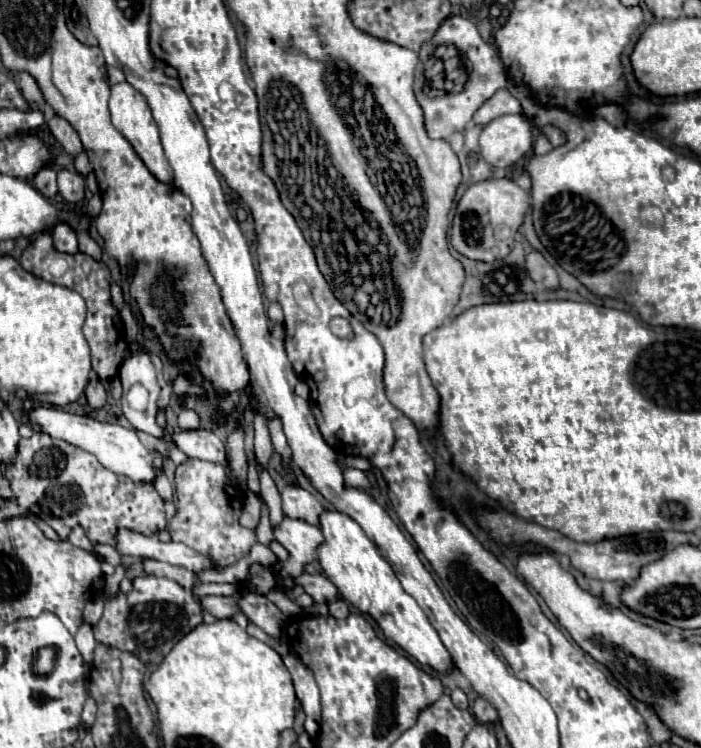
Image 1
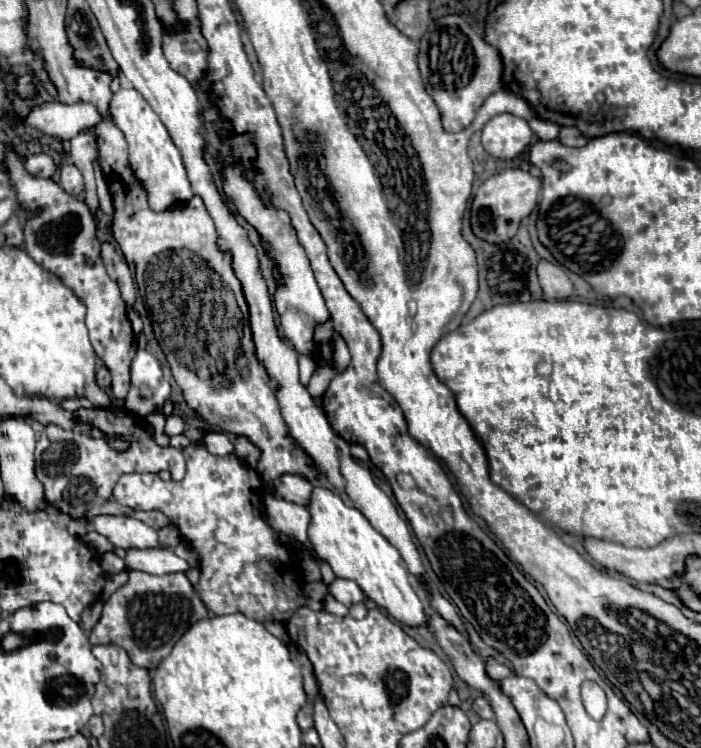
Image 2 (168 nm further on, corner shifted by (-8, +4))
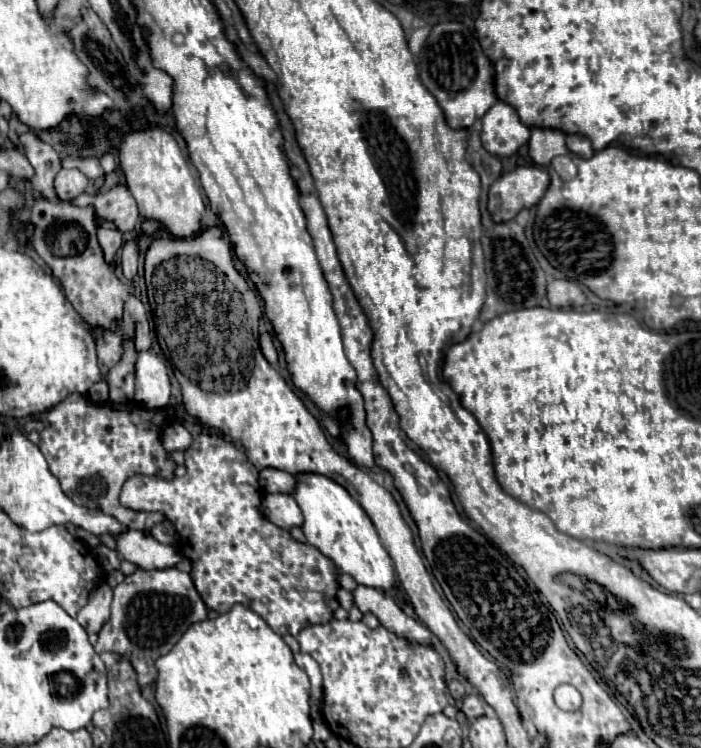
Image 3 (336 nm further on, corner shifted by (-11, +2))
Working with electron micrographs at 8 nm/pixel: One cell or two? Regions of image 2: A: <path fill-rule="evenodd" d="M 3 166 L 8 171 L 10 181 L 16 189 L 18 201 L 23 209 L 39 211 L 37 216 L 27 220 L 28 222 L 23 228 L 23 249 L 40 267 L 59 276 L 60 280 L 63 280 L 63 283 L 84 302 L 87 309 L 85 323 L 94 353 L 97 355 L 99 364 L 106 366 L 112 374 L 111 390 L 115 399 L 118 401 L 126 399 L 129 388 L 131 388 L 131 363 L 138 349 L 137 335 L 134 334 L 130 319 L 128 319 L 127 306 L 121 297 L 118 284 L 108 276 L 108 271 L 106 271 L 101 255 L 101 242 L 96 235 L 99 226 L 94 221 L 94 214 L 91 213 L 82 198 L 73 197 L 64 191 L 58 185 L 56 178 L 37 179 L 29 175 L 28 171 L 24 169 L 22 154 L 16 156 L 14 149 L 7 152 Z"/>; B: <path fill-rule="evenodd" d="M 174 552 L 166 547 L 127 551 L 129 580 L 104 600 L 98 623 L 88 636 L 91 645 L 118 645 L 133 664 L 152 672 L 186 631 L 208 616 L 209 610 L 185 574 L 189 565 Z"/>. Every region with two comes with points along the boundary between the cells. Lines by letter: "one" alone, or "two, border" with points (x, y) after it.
A: one
B: two, border (129, 571), (135, 569), (158, 575), (175, 571), (184, 573)

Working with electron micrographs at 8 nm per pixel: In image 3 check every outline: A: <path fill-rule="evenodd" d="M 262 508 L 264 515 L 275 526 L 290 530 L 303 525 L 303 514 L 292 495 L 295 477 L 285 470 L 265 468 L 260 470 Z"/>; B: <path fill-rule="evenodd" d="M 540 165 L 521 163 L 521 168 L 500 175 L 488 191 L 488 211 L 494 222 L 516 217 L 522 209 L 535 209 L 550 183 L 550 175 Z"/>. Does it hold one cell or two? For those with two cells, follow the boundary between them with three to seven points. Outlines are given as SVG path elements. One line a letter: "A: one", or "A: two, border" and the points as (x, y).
A: two, border (263, 493), (281, 492), (291, 494)
B: one

